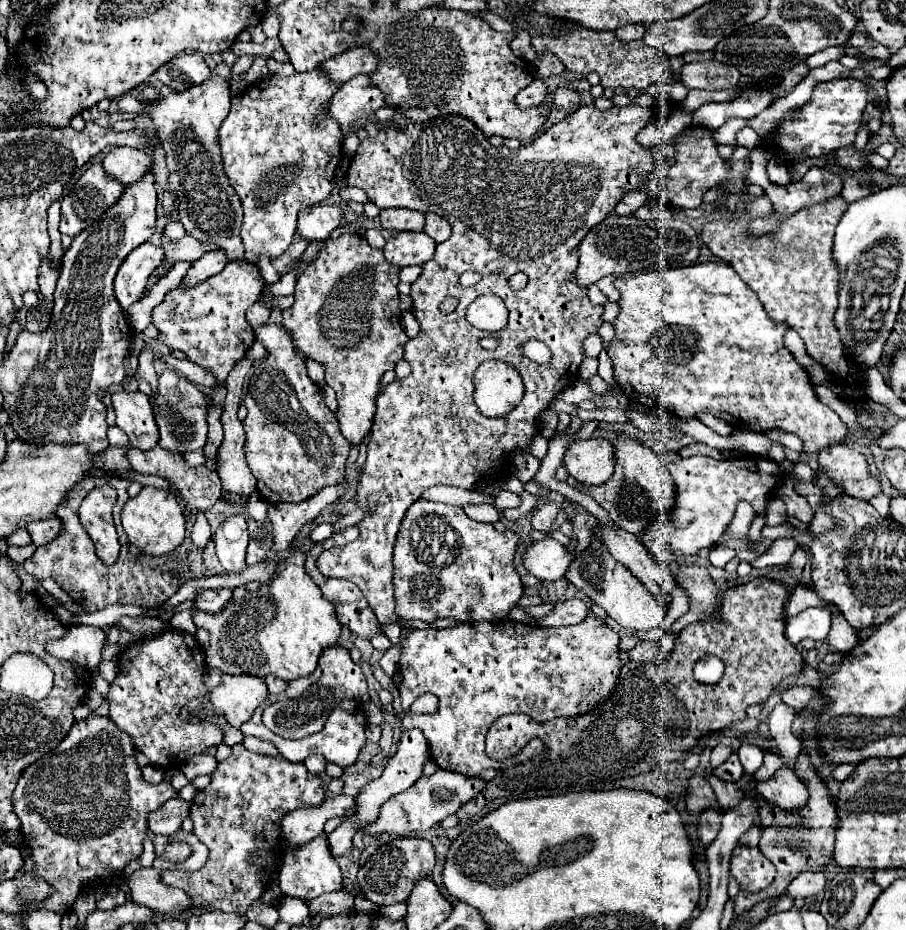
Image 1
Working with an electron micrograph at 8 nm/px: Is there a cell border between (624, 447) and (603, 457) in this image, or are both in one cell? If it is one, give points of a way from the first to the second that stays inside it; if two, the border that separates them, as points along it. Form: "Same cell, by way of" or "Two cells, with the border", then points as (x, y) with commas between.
Two cells, with the border (581, 486), (601, 486), (601, 484), (606, 484), (611, 479), (611, 476), (613, 476), (615, 471), (616, 462), (615, 448), (613, 448), (613, 443)

